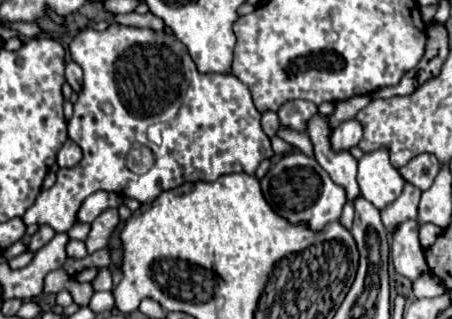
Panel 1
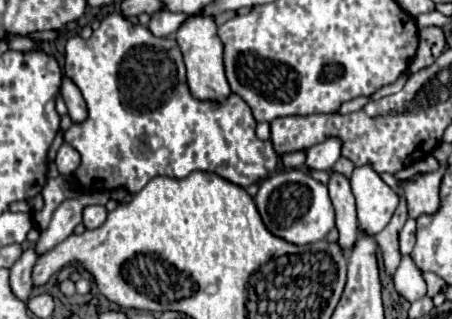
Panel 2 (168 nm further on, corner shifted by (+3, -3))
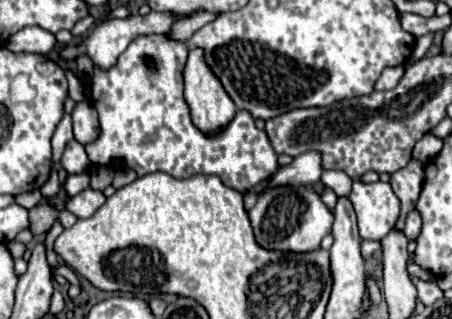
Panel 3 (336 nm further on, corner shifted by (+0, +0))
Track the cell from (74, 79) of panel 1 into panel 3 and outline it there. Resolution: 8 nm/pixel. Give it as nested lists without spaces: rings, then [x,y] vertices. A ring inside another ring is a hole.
[[[77,102],[73,108],[73,132],[75,140],[81,144],[89,144],[97,138],[99,134],[99,122],[97,122],[97,112],[89,102]]]

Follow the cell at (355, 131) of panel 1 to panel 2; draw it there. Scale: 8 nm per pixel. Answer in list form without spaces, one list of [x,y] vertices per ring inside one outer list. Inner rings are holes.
[[[326,139],[324,143],[318,143],[316,147],[310,147],[306,151],[306,161],[304,165],[308,169],[318,169],[318,171],[330,171],[332,165],[340,157],[340,141],[338,139]]]

